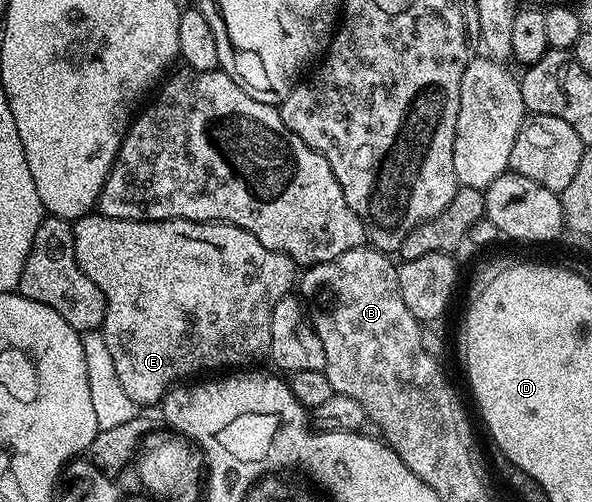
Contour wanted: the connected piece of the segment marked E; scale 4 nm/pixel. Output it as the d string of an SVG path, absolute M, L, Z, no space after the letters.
M90 214L87 216L80 216L78 220L72 221L73 226L73 249L75 250L75 258L83 274L87 274L87 278L91 278L91 282L95 282L95 286L99 286L99 290L105 296L105 323L103 325L103 335L107 342L107 350L111 350L111 359L115 362L115 374L119 374L119 382L123 385L123 391L127 394L127 398L131 398L131 402L138 406L144 406L144 404L153 404L153 406L160 405L164 400L166 392L170 388L180 385L182 382L192 381L193 376L197 376L200 372L209 372L205 374L217 374L222 370L245 370L253 364L256 360L266 359L269 356L269 343L271 342L271 314L273 308L280 300L285 296L290 295L292 286L295 284L295 265L293 259L290 256L285 255L283 252L276 252L271 250L267 246L263 246L263 242L259 242L259 238L255 238L255 234L251 234L247 230L243 230L239 226L234 224L218 224L216 222L202 222L200 220L116 220L110 216L102 216L100 214Z

